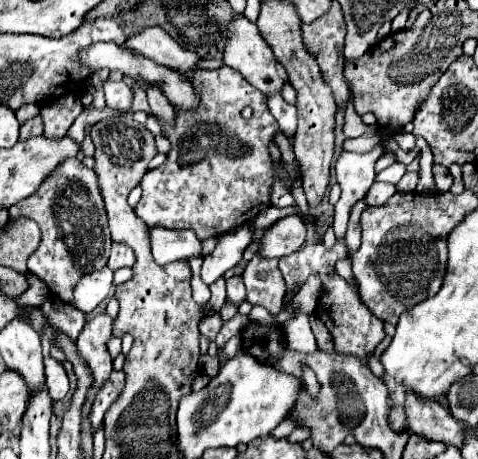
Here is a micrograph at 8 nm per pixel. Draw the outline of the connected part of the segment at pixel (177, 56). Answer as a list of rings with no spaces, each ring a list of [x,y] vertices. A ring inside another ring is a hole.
[[[153,26],[153,28],[145,28],[139,34],[131,36],[127,40],[129,48],[135,48],[139,54],[147,56],[149,60],[153,60],[155,64],[163,64],[163,66],[173,66],[179,68],[181,72],[189,72],[189,70],[197,70],[197,60],[199,56],[193,52],[183,50],[163,28]]]

